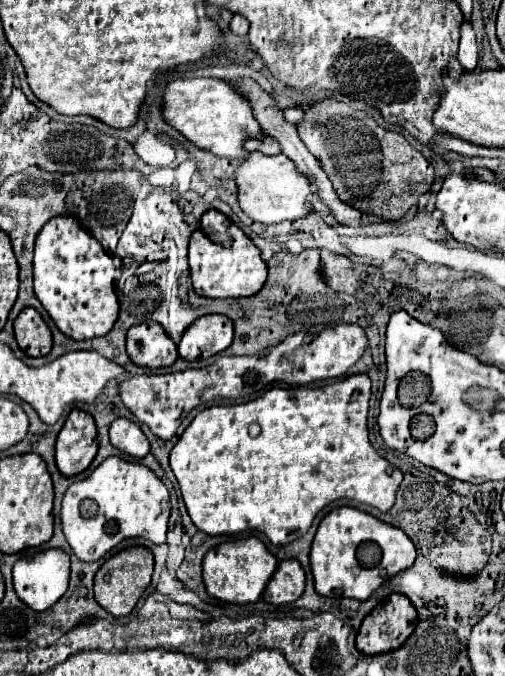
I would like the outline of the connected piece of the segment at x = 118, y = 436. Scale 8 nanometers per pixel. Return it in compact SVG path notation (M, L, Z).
M116 418L110 424L110 442L118 450L134 456L144 458L150 450L150 442L146 434L140 430L140 426L128 418Z

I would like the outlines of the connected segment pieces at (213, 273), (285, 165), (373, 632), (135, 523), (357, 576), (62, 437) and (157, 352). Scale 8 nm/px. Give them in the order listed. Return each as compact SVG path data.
M230 220L230 228L222 226L222 232L216 230L218 228L212 226L212 236L210 236L204 228L198 228L190 238L188 264L196 294L208 298L254 296L262 288L268 276L268 268L260 258L260 250L232 220Z
M250 152L248 158L234 172L234 180L238 184L238 204L254 222L278 224L308 214L306 196L310 194L310 182L284 154L266 156L262 152Z
M390 594L364 618L356 636L356 648L362 654L396 650L414 632L416 624L418 616L412 602L402 594Z
M118 456L106 458L86 480L74 482L62 500L62 530L72 546L74 554L84 562L100 560L108 550L112 550L118 542L124 538L146 538L154 544L166 542L166 530L168 530L168 516L170 516L170 496L164 482L146 466L136 462L126 462Z
M352 506L334 508L324 516L310 550L310 566L316 592L332 598L342 596L368 600L376 588L396 576L396 572L410 568L414 560L416 546L406 536L406 532Z
M72 410L58 434L56 464L64 476L84 472L98 452L98 432L94 418L84 410Z
M142 322L128 330L126 350L134 364L146 368L172 366L178 360L176 344L158 322Z

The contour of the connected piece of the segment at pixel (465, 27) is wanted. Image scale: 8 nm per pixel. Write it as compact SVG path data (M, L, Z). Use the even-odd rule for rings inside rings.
M462 24L460 30L460 52L458 52L460 64L470 72L476 70L478 66L478 44L476 44L476 34L470 24Z

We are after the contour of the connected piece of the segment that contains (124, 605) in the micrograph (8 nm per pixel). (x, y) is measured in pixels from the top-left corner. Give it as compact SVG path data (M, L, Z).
M132 546L132 548L126 548L122 552L114 554L112 558L108 558L102 564L102 568L96 574L96 580L94 580L94 596L96 596L96 602L104 610L108 610L112 616L130 614L132 608L136 606L136 602L140 600L140 596L144 594L144 590L150 584L152 568L154 568L154 556L144 546Z

